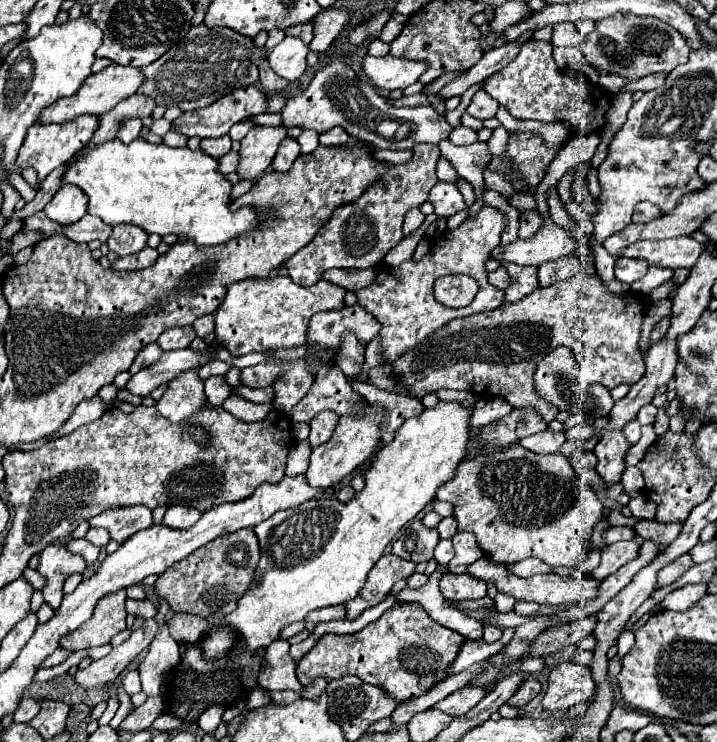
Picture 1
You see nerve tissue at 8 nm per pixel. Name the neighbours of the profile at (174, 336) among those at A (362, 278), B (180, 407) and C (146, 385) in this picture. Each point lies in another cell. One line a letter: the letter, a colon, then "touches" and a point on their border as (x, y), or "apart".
A: apart
B: apart
C: touches (175, 349)

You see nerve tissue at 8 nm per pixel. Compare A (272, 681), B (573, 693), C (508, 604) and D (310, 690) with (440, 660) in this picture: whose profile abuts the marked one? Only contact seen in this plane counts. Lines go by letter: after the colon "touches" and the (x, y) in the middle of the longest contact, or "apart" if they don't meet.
A: touches (296, 676)
B: apart
C: apart
D: touches (315, 678)

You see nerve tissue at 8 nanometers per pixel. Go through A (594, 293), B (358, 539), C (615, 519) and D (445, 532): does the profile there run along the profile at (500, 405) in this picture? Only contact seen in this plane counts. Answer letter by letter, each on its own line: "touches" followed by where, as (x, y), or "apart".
A: touches (499, 396)
B: touches (470, 418)
C: apart
D: apart

